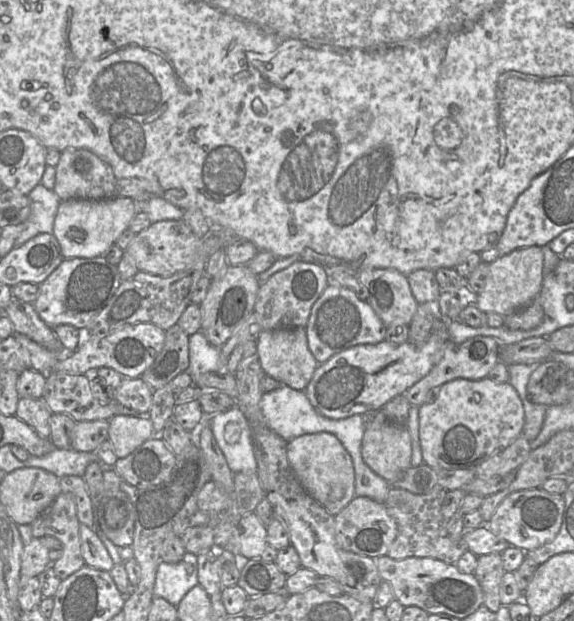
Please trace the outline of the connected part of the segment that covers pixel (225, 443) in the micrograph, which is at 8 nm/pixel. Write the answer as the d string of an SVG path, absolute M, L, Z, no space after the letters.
M234 406L206 417L230 470L233 473L256 473L252 432L243 412Z

